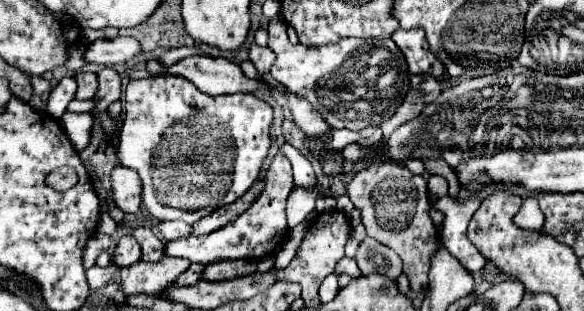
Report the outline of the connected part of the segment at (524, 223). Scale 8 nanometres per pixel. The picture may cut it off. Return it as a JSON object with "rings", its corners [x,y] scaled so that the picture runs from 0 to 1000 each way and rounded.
{"rings":[[[902,630],[902,643],[896,646],[889,682],[878,701],[878,714],[889,727],[889,733],[899,733],[899,740],[923,740],[932,720],[932,695],[923,669],[923,653],[914,630]]]}

